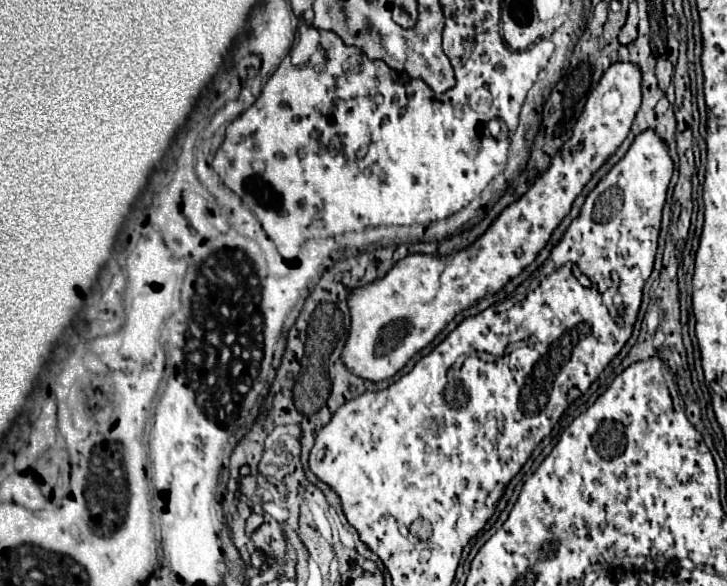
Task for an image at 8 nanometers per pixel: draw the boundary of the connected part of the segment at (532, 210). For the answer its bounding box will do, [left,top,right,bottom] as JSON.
[341,61,639,383]

